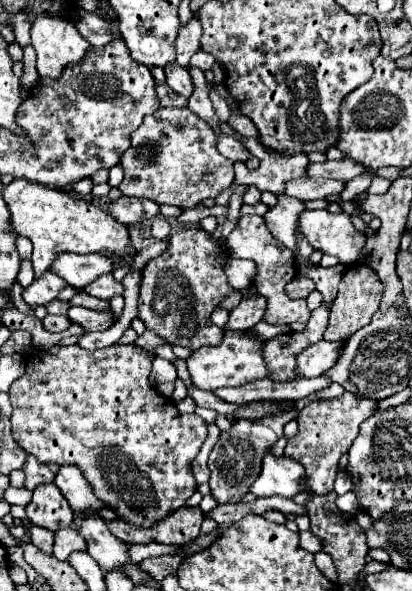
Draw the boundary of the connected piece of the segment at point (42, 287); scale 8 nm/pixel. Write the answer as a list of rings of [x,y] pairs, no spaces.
[[[46,271],[40,279],[36,279],[30,287],[26,287],[22,291],[22,299],[36,307],[36,305],[46,305],[50,301],[56,299],[56,295],[66,287],[66,281],[62,277],[58,277],[56,273]]]

